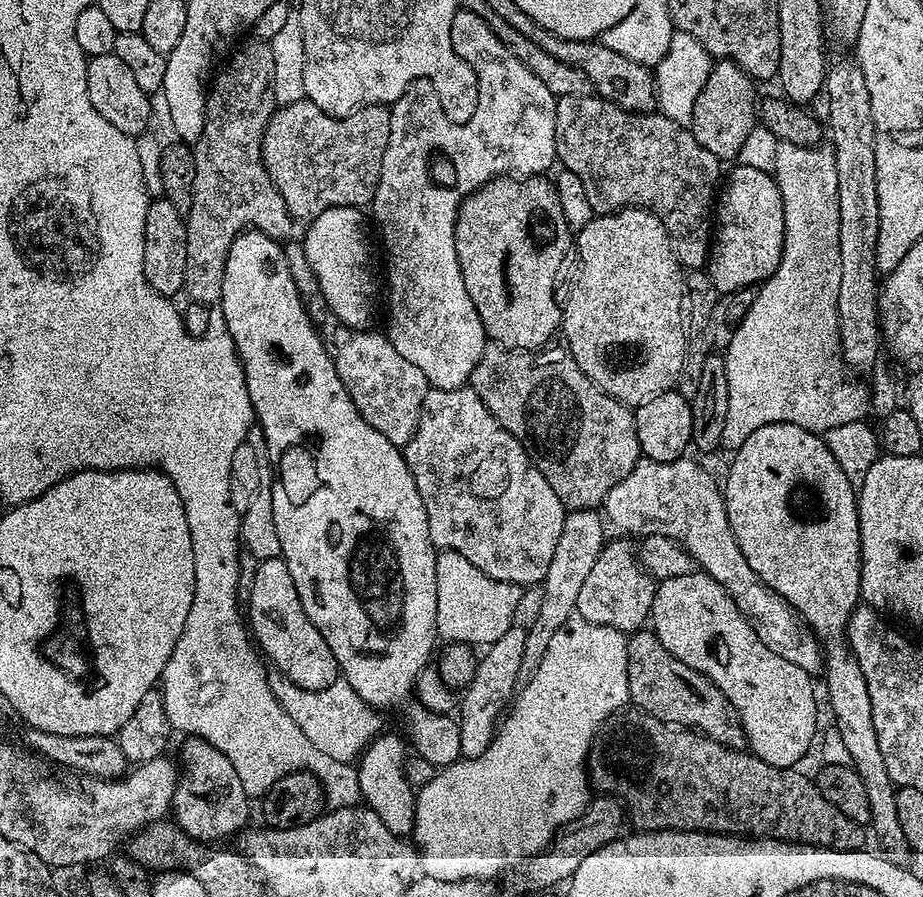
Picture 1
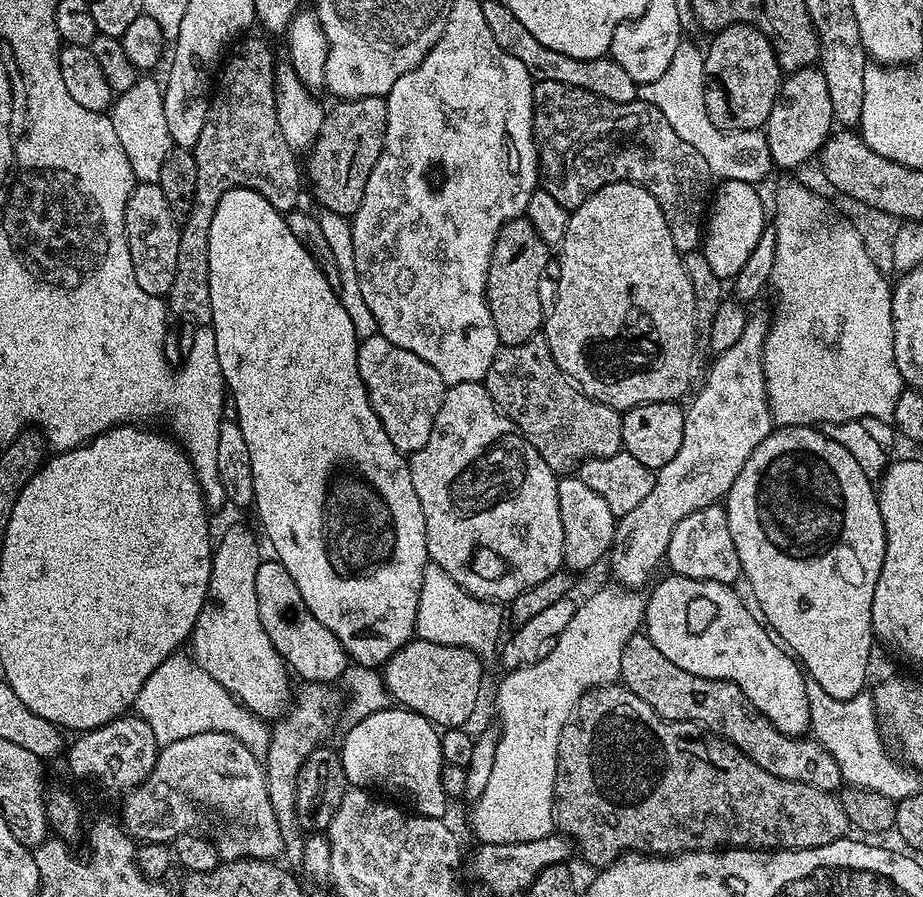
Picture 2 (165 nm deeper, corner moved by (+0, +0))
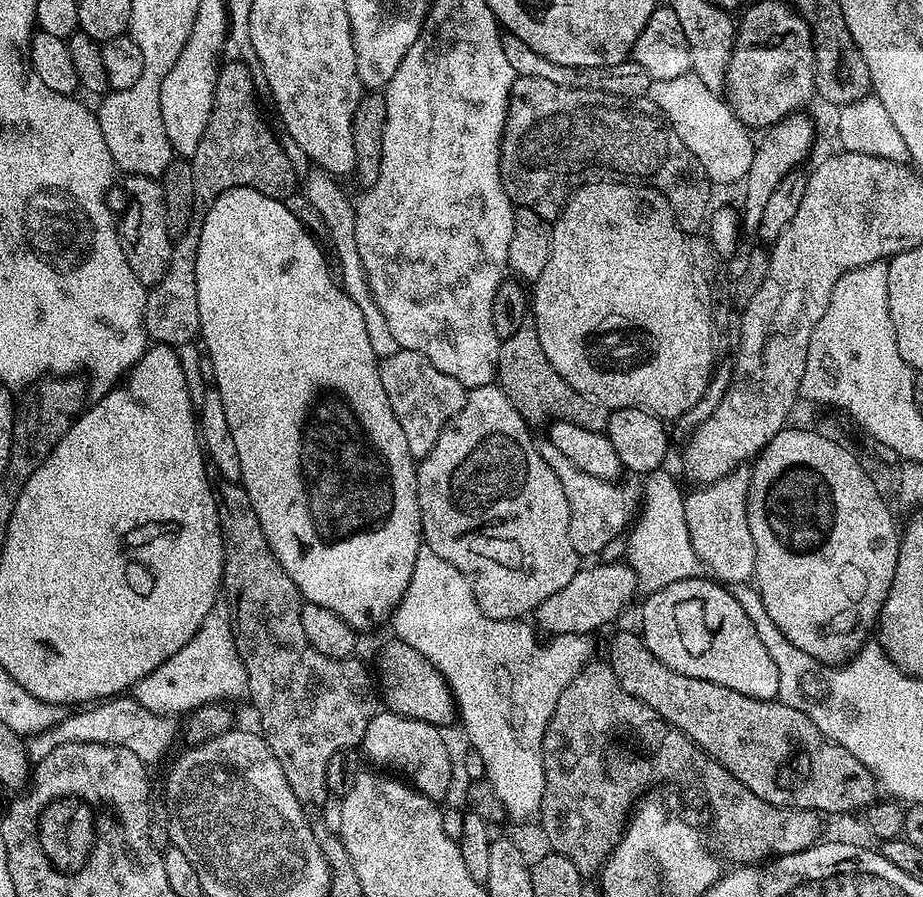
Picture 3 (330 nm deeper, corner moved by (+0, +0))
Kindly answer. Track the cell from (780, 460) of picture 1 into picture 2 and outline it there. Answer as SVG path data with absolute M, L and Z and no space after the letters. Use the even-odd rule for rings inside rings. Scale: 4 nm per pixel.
M816 426L803 428L773 427L766 437L746 458L746 466L742 466L742 474L734 478L734 486L730 486L726 497L728 521L730 522L730 538L734 538L734 550L738 550L738 562L743 579L748 579L748 588L756 599L755 607L762 617L763 623L778 637L779 643L790 650L791 655L798 661L801 669L830 698L849 700L859 692L865 691L864 683L868 680L868 663L872 660L872 603L874 602L874 586L878 586L878 574L882 574L882 562L886 554L886 530L882 526L882 510L878 506L877 489L873 477L862 474L862 466L834 438L830 438Z

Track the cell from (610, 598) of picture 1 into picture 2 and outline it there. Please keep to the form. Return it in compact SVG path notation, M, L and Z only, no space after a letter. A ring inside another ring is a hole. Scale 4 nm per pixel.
M749 315L746 330L742 330L738 342L734 342L730 350L721 352L715 357L716 361L713 362L700 393L693 398L692 405L687 405L684 413L682 446L678 446L678 454L674 454L674 458L670 458L670 462L666 462L666 466L662 466L655 473L656 481L650 494L646 494L646 498L642 498L642 502L638 502L634 510L617 519L610 553L612 572L616 575L617 585L633 590L644 586L640 584L646 583L648 575L667 557L670 534L674 534L674 526L678 526L678 522L682 522L686 514L701 512L706 506L721 503L727 497L730 486L734 486L734 478L742 474L746 458L750 458L750 454L754 454L756 447L772 432L774 421L768 405L768 391L764 377L764 343L769 323L767 315L765 317Z

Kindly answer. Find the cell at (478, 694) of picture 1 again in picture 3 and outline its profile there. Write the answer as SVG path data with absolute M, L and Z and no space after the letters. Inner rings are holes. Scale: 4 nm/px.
M621 562L596 564L593 568L584 566L574 574L574 578L570 578L570 582L566 582L566 586L562 586L562 590L558 590L558 594L550 594L546 602L536 607L534 620L541 633L548 632L552 636L588 636L599 628L614 623L623 614L624 607L635 598L636 592L638 593L638 581L631 564Z

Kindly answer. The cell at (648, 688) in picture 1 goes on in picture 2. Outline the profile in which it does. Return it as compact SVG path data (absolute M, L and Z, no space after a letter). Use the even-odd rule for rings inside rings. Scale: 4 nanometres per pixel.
M646 634L631 636L626 642L626 650L622 650L620 680L625 688L638 694L638 698L642 698L642 702L646 702L646 706L653 708L664 720L693 720L701 724L704 727L701 729L730 741L746 754L746 758L778 778L806 782L823 792L835 793L841 787L838 762L834 762L830 750L823 748L815 738L782 734L772 725L770 718L766 718L766 714L762 714L762 710L742 694L737 684L690 674L690 670L674 666L674 662L670 662L670 658L666 658L666 654L662 654Z

